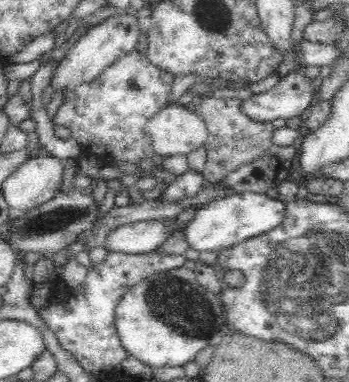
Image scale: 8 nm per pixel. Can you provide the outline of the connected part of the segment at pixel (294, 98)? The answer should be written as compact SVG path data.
M298 65L290 69L267 91L242 100L242 113L254 121L264 122L303 117L316 99L319 83L319 80L301 74L307 66Z

